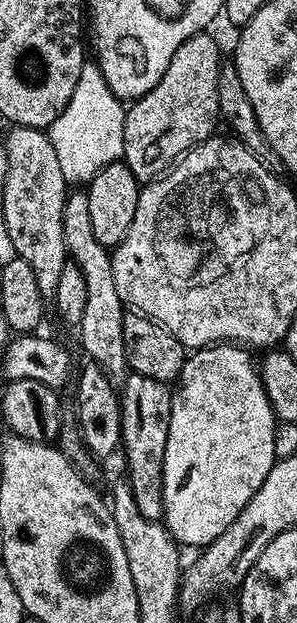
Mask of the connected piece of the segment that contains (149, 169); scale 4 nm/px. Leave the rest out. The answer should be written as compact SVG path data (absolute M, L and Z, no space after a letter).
M203 32L184 40L168 60L164 76L143 98L133 99L125 111L122 158L139 183L165 175L193 146L206 142L220 126L216 84L224 58L213 33Z

